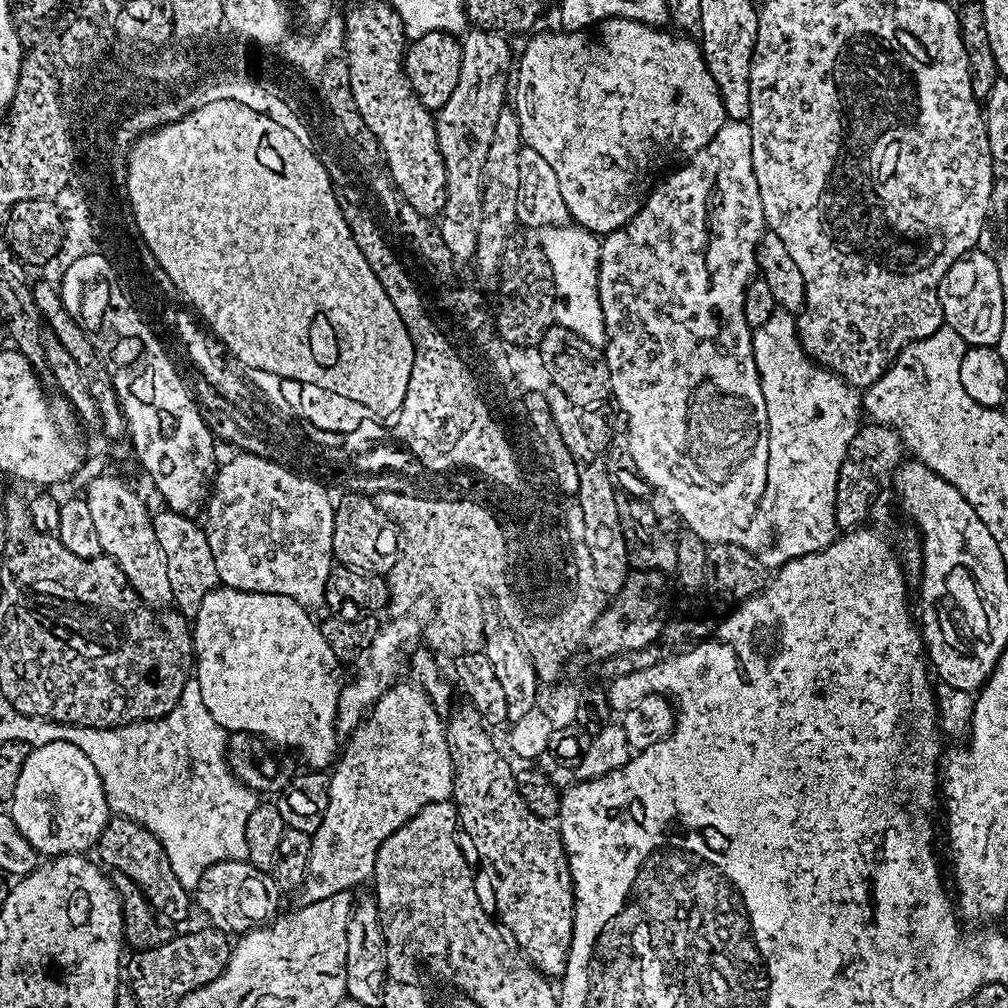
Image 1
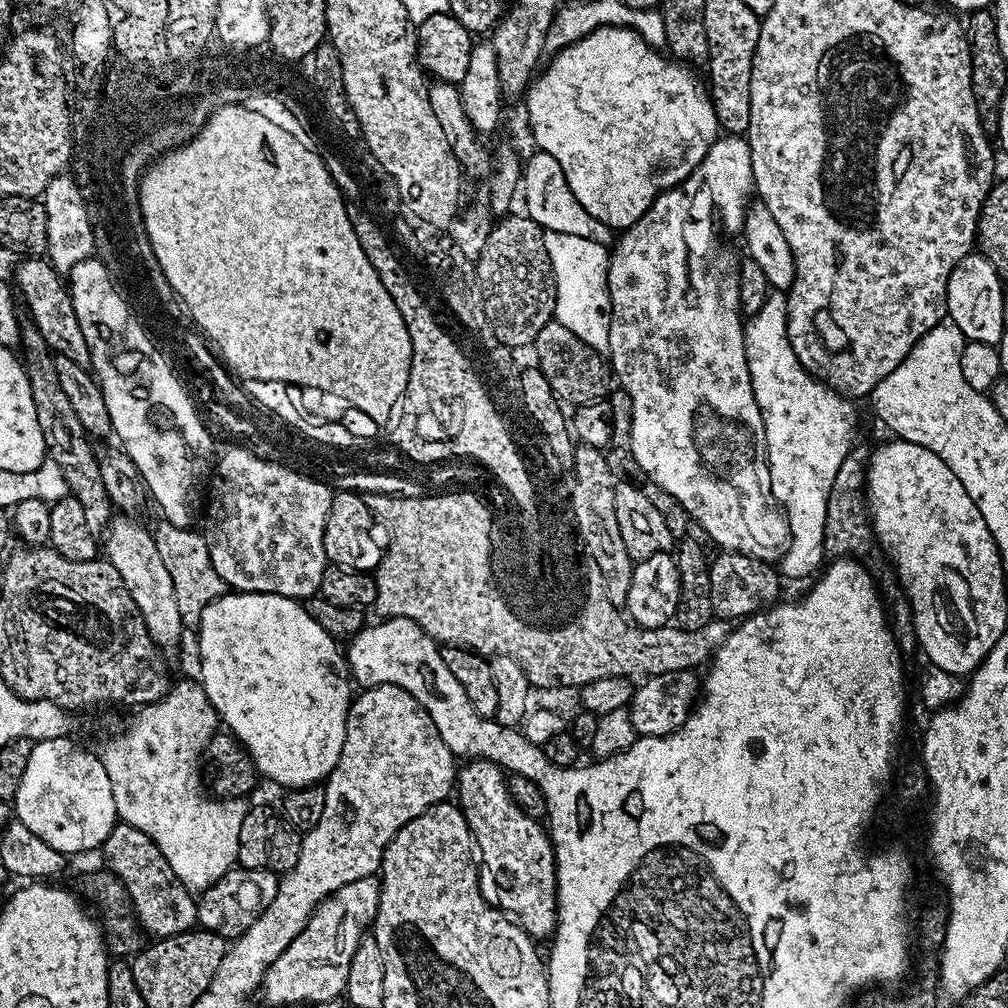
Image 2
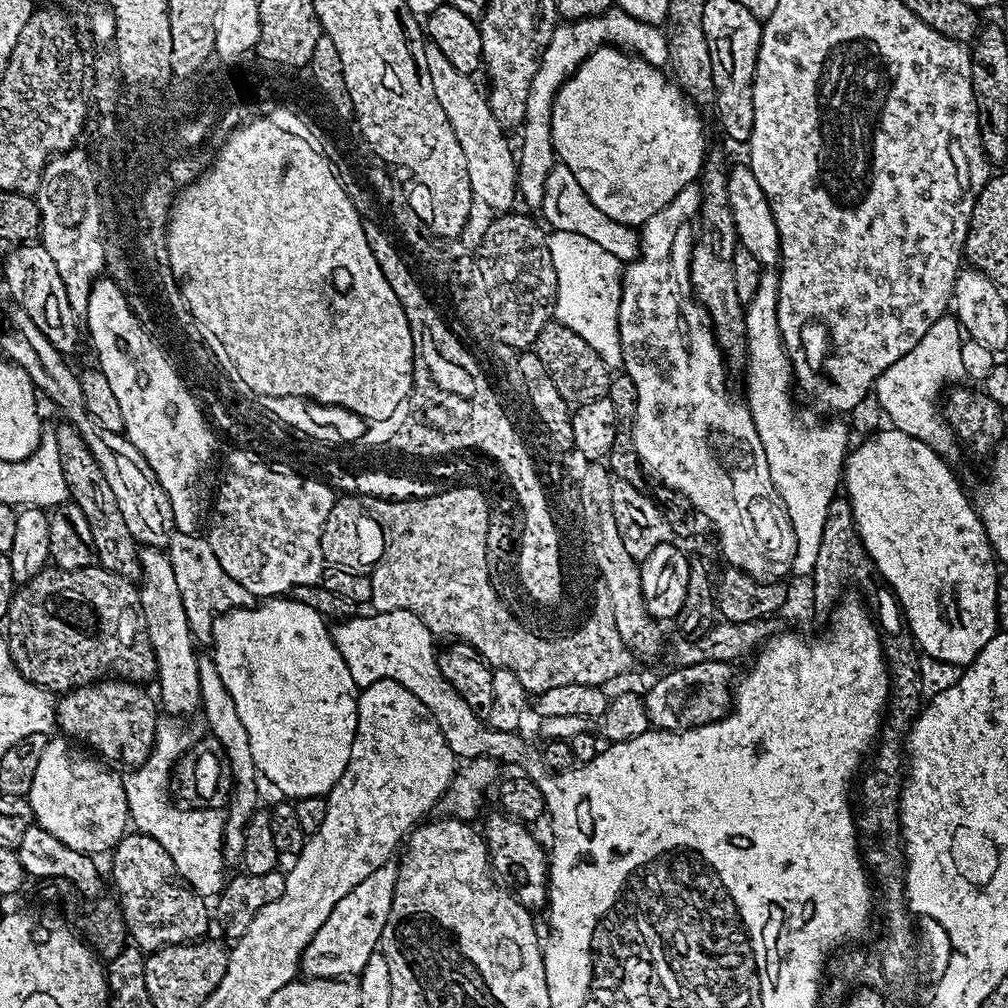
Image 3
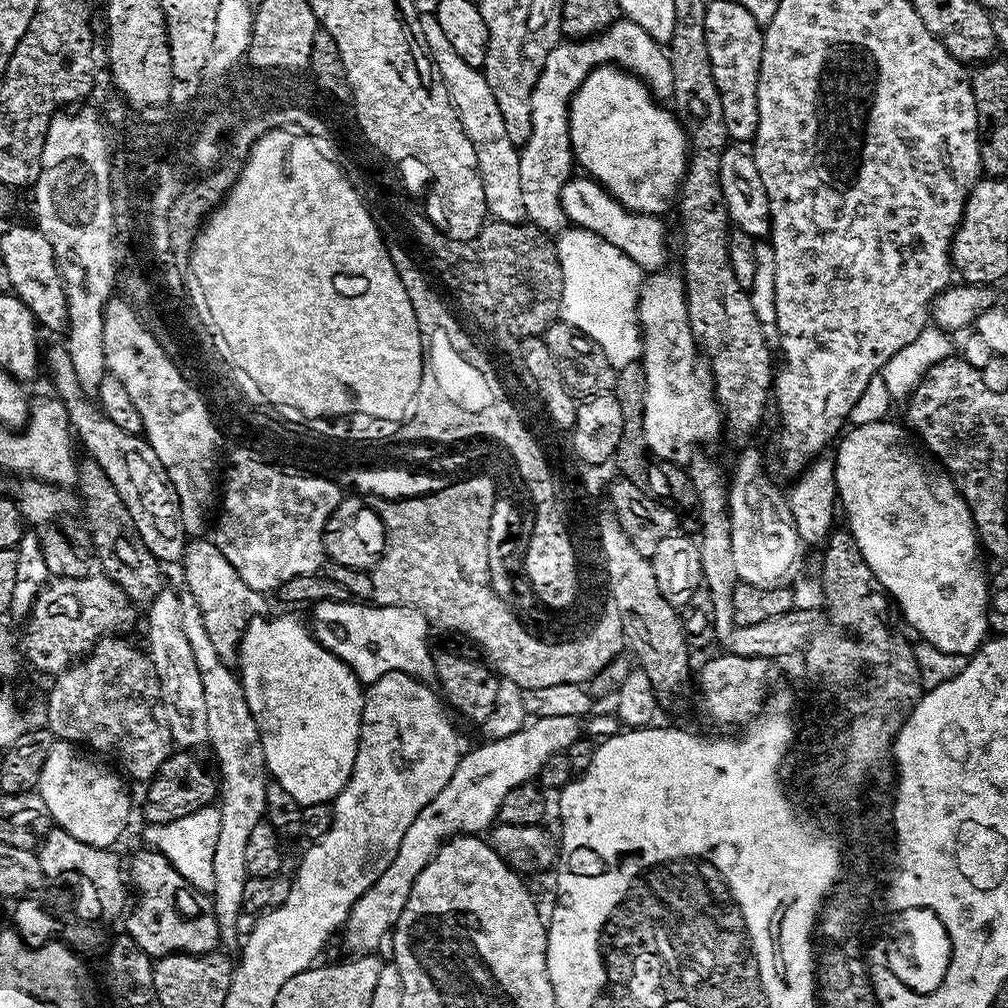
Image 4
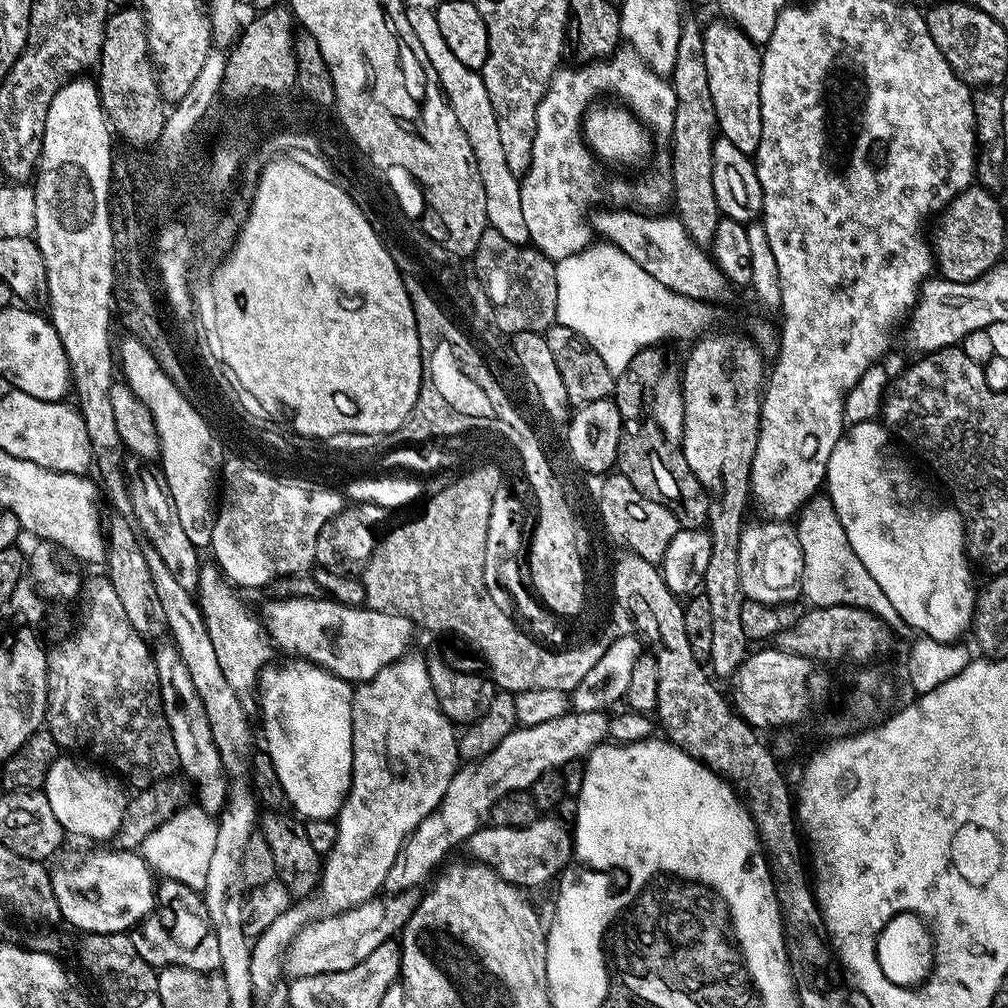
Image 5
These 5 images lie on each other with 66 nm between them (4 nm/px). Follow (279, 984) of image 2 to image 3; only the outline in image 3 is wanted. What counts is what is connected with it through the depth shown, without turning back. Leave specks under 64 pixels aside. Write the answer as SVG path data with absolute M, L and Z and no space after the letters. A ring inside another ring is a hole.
M389 862L378 866L378 870L374 870L374 874L370 874L370 878L362 878L362 882L358 882L358 886L354 886L354 890L350 890L350 894L346 894L346 898L342 898L342 902L338 902L338 906L334 906L334 910L330 912L330 918L326 918L326 922L322 924L318 934L314 934L314 938L300 956L299 971L305 977L313 980L352 978L364 969L371 956L377 955L380 935L386 926L386 918L390 918L390 906L394 902L399 874L399 867L395 863Z

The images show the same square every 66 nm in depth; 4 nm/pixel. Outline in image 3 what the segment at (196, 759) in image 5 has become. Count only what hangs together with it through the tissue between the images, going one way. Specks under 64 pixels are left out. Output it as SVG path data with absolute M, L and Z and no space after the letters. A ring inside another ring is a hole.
M147 546L139 549L139 559L143 575L138 587L146 630L156 659L155 683L160 684L159 703L163 711L164 708L168 712L197 711L200 708L200 661L196 644L192 641L194 629L188 624L182 594L178 594L178 582L174 582L172 564L161 549Z

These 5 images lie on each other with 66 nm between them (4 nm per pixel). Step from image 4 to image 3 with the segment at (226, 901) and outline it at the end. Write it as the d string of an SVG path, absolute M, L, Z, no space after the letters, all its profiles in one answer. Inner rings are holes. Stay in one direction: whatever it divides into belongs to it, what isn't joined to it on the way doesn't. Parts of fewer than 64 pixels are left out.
M204 654L200 661L200 708L204 712L204 720L212 731L212 736L217 740L219 751L223 752L226 767L232 771L232 798L228 801L226 819L224 822L224 859L228 862L239 861L242 846L246 842L245 830L252 821L252 815L258 811L256 804L256 780L258 773L254 754L250 752L250 742L246 734L246 726L242 726L242 718L238 718L238 710L234 706L234 698L230 698L230 690L222 686L222 678L216 669L216 663L211 655Z

